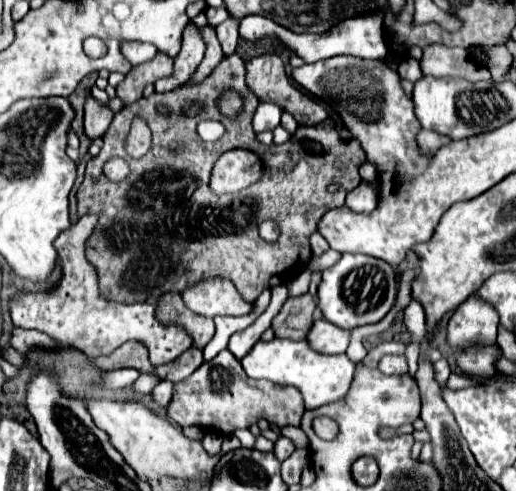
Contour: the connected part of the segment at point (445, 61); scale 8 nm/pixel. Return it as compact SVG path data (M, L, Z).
M427 45L421 57L421 69L433 77L461 77L467 81L491 80L487 67L479 65L469 51L445 45Z

